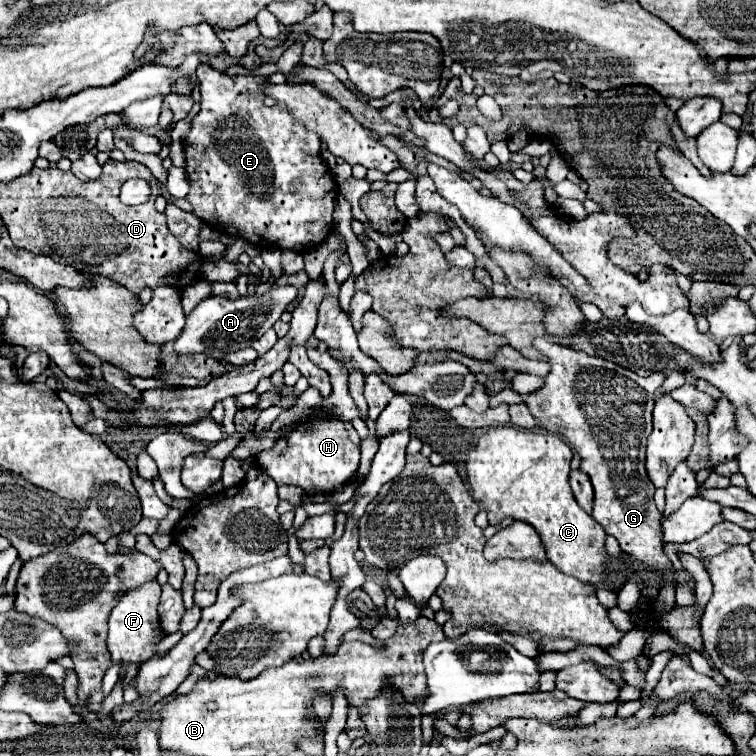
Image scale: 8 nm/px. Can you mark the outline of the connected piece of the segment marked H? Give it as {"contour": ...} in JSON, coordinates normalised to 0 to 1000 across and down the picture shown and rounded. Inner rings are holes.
{"contour":[[[414,550],[409,566],[385,566],[377,577],[366,579],[361,593],[337,603],[345,622],[358,630],[366,643],[396,643],[403,653],[440,651],[454,646],[475,619],[475,590],[470,590],[456,569],[456,561],[446,553]]]}

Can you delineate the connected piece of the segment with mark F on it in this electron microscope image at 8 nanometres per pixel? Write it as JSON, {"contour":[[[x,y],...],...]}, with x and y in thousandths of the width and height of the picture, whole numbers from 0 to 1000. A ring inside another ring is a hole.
{"contour":[[[197,767],[187,772],[184,778],[173,778],[171,783],[163,783],[157,788],[157,796],[144,812],[144,844],[142,844],[142,857],[147,862],[147,870],[152,876],[192,876],[205,865],[208,849],[202,847],[205,836],[213,836],[210,831],[210,812],[208,812],[208,799],[210,799],[210,786],[213,775],[208,767]]]}

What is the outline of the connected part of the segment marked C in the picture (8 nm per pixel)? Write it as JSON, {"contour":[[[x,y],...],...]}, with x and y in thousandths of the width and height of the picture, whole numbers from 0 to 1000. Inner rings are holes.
{"contour":[[[649,563],[631,585],[631,590],[618,601],[615,619],[618,619],[618,638],[623,643],[626,659],[639,667],[642,675],[647,675],[647,693],[657,693],[665,685],[676,683],[679,688],[692,688],[702,693],[710,706],[716,709],[716,717],[724,728],[724,741],[731,743],[742,757],[761,762],[763,767],[771,767],[774,772],[790,772],[800,770],[800,743],[803,730],[798,725],[800,720],[800,704],[798,698],[763,667],[755,646],[753,646],[753,614],[755,614],[758,598],[755,593],[742,582],[734,571],[702,571],[702,569],[687,569],[681,563]]]}

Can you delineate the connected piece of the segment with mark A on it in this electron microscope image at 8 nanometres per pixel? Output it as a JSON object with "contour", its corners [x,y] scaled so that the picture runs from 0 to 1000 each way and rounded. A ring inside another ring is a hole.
{"contour":[[[372,378],[361,381],[348,392],[332,389],[327,394],[303,397],[295,392],[276,392],[266,397],[247,418],[245,431],[237,442],[237,447],[229,455],[229,463],[234,471],[247,468],[271,468],[284,476],[295,476],[300,468],[308,468],[313,463],[329,460],[340,444],[351,442],[372,418],[372,413],[390,397],[393,381],[390,378]]]}

